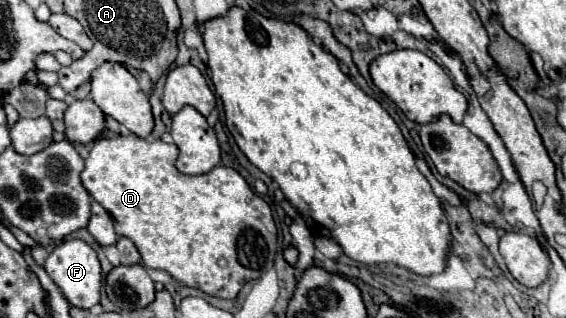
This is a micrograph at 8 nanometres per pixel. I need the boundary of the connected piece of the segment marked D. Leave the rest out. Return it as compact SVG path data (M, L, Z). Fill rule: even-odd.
M113 136L113 138L99 138L95 140L87 160L85 160L85 170L81 172L81 182L85 186L85 190L93 196L93 200L97 200L113 218L113 224L115 224L115 232L119 236L127 236L129 240L133 240L133 244L137 246L141 258L143 258L143 264L147 268L157 268L157 270L165 270L169 272L175 280L179 280L181 284L185 286L191 286L191 288L199 288L203 290L205 294L211 294L211 296L217 296L217 298L237 298L241 286L249 280L255 280L259 276L263 276L267 270L273 268L273 258L275 258L275 252L277 252L278 235L277 228L275 228L275 222L273 222L273 216L269 204L257 196L251 186L245 182L245 178L233 170L233 168L227 168L227 166L215 166L211 172L207 174L201 174L201 176L185 176L181 174L177 168L175 168L175 158L177 158L177 146L175 144L165 144L163 140L155 140L155 142L145 142L143 138L139 136Z

